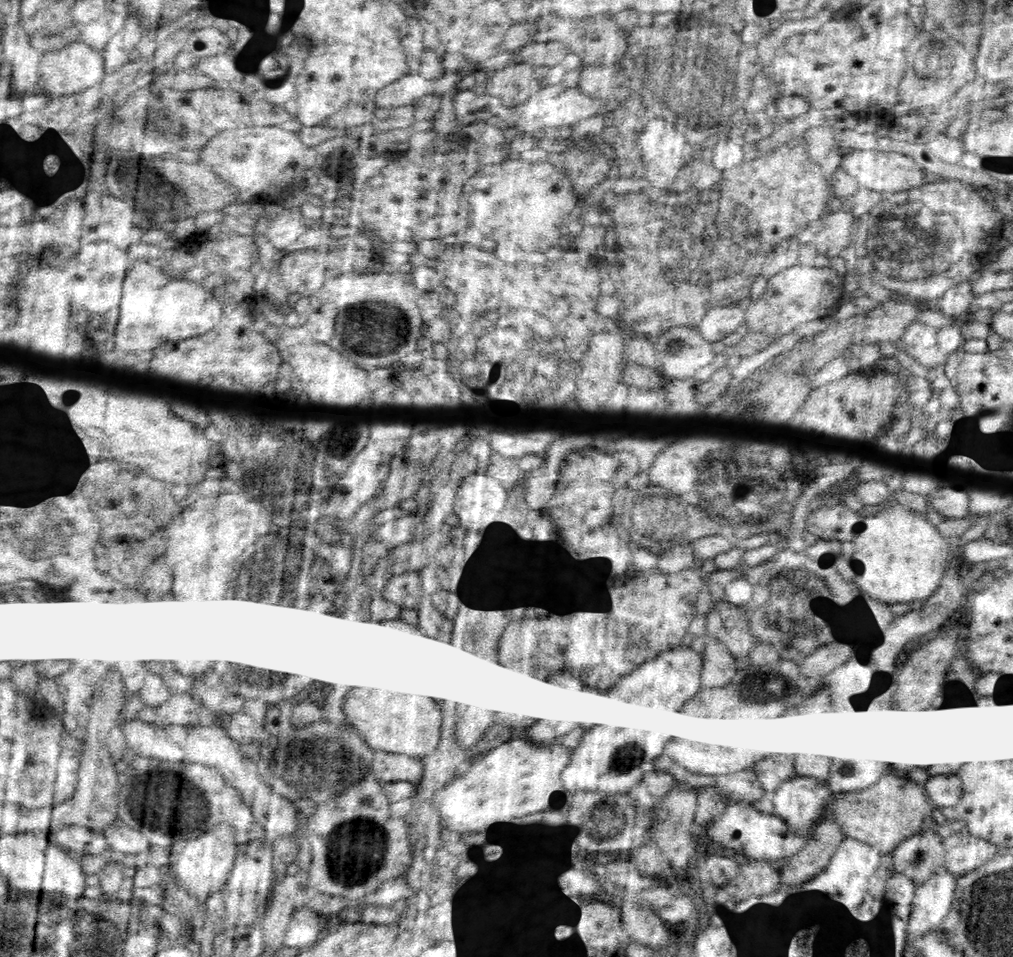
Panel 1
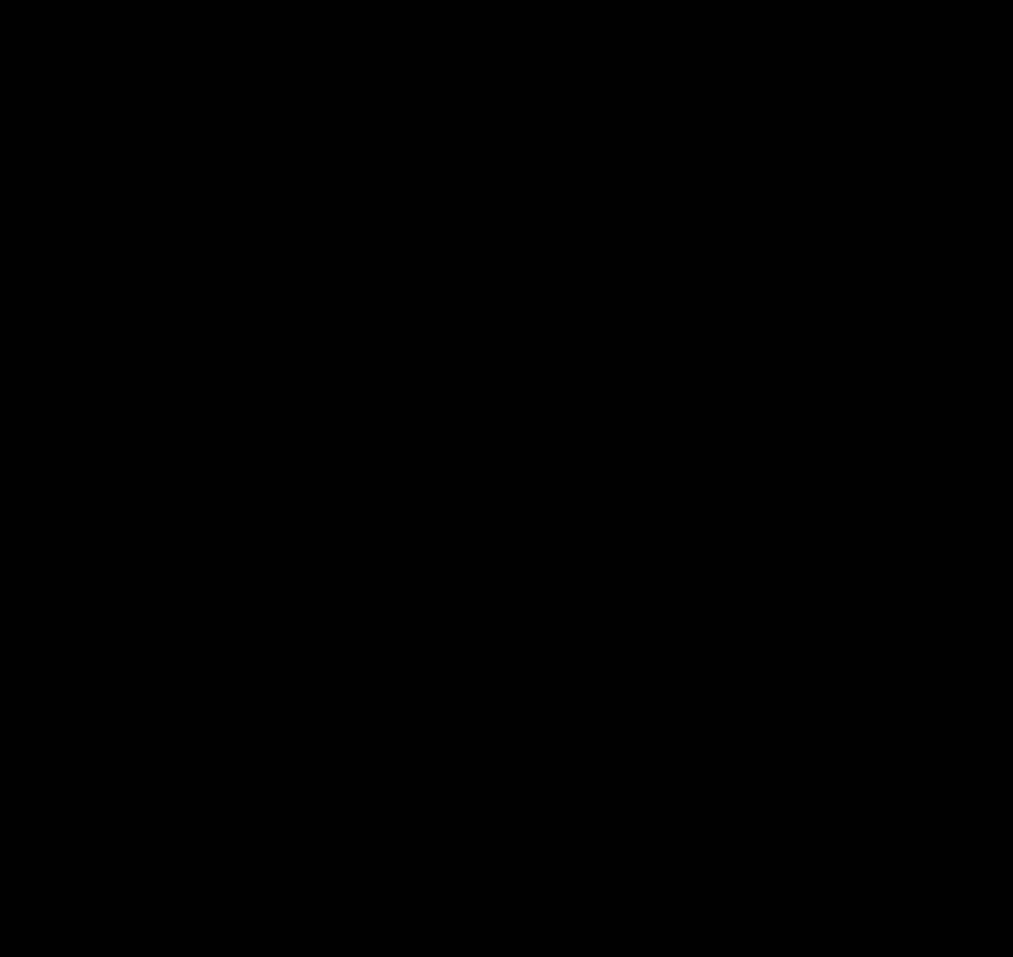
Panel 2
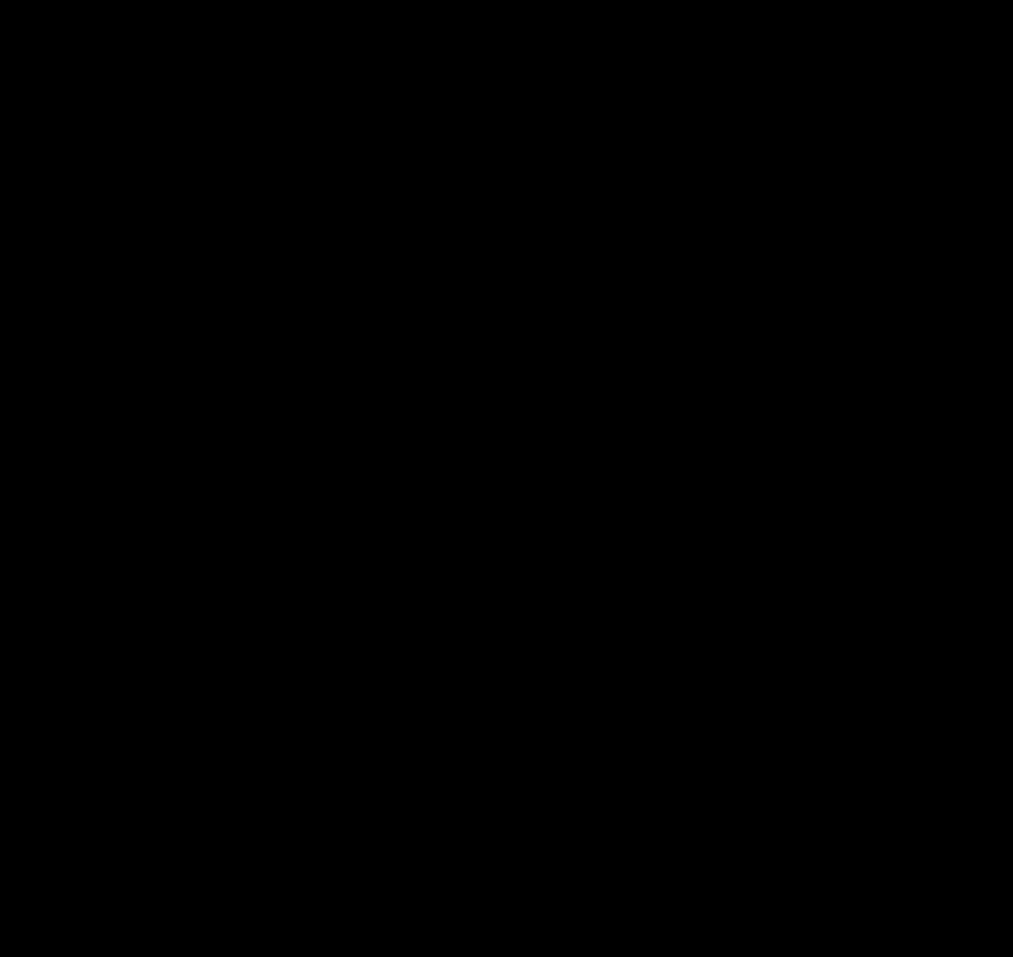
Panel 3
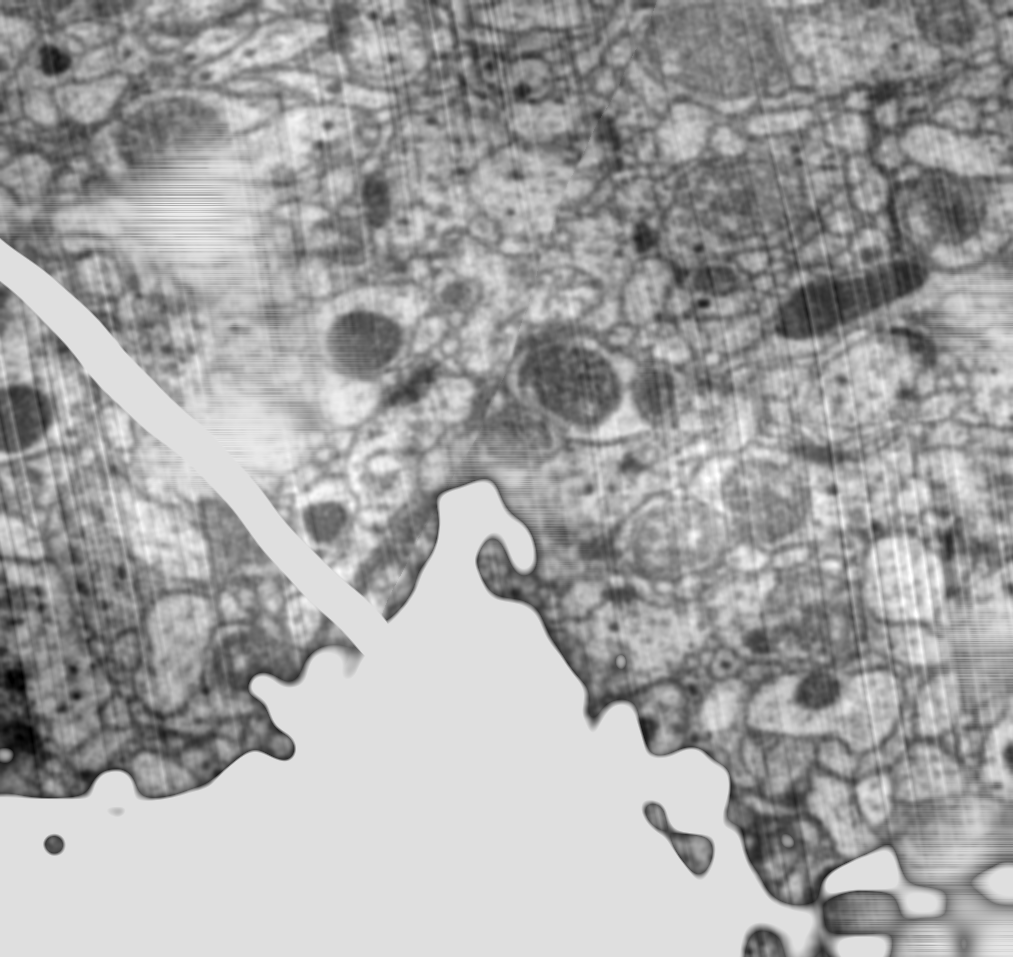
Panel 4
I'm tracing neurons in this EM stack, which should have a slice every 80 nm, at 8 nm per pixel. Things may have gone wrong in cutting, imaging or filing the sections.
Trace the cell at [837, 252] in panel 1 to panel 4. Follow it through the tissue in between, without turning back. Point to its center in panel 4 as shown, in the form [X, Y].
[877, 193]

